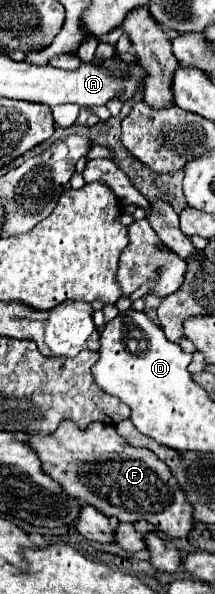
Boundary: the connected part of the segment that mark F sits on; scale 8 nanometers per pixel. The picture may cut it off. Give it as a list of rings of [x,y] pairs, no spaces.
[[[61,421],[59,427],[53,433],[33,433],[29,435],[27,445],[35,449],[43,471],[55,479],[71,497],[77,497],[83,505],[93,505],[107,517],[117,517],[123,523],[135,523],[135,521],[149,521],[159,531],[167,533],[169,537],[187,537],[191,531],[191,525],[195,525],[191,517],[191,505],[187,503],[183,491],[179,489],[179,483],[175,483],[175,477],[171,475],[169,467],[149,449],[139,449],[127,445],[117,433],[113,425],[103,423],[91,423],[85,429],[77,429],[73,421]]]

